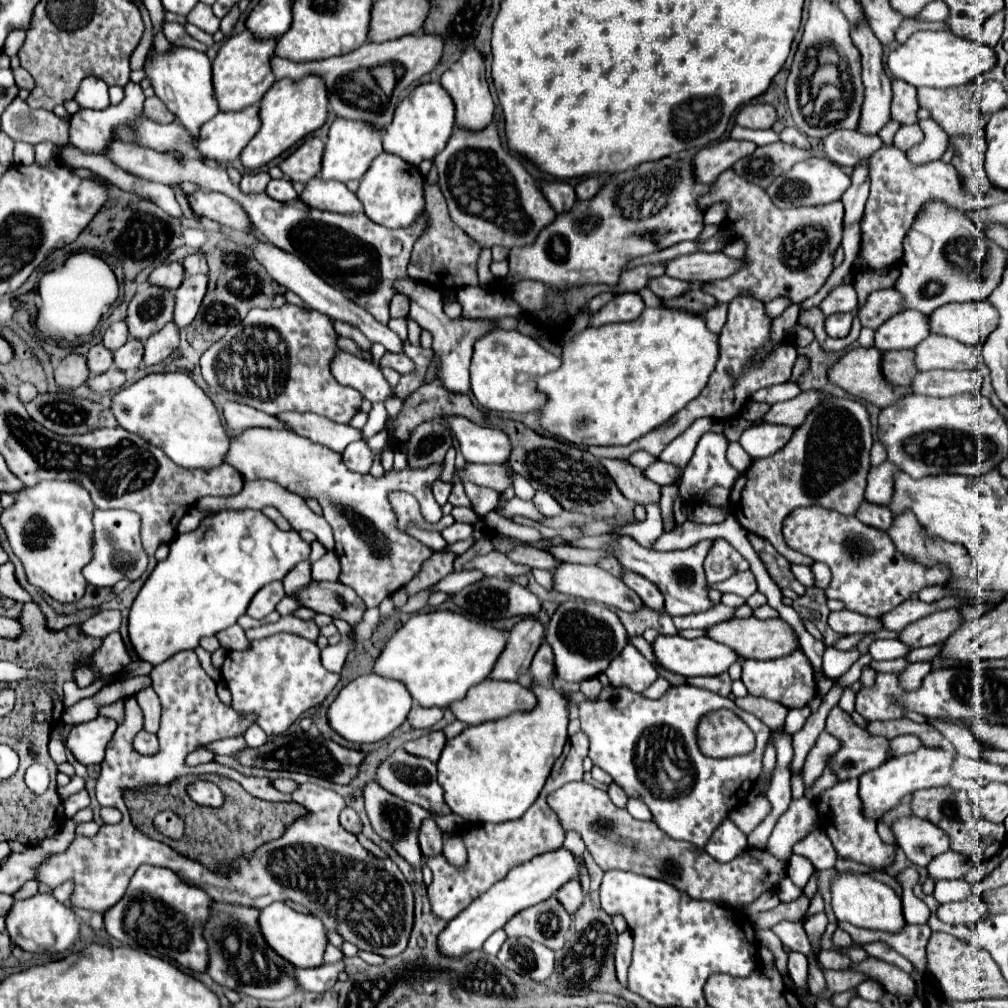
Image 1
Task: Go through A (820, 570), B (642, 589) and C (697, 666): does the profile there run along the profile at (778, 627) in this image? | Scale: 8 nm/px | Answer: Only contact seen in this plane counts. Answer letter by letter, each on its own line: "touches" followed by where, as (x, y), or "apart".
A: apart
B: apart
C: touches (725, 645)

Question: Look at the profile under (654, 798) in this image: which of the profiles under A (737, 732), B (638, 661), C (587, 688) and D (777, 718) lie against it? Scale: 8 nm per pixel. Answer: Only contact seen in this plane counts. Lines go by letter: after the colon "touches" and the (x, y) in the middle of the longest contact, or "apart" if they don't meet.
A: touches (737, 717)
B: touches (630, 689)
C: touches (591, 700)
D: touches (753, 715)

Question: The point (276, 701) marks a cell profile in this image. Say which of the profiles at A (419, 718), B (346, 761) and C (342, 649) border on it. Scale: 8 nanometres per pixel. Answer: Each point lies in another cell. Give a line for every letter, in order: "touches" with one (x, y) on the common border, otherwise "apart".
A: apart
B: touches (276, 735)
C: touches (325, 667)

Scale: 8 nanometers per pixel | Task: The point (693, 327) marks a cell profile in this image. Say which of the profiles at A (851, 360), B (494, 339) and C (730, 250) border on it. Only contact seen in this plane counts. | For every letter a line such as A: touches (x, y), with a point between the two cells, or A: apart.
A: apart
B: touches (539, 378)
C: apart

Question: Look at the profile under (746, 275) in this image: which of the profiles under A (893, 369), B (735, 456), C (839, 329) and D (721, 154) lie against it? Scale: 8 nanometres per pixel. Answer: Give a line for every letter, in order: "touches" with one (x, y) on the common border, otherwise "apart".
A: apart
B: apart
C: apart
D: touches (719, 175)

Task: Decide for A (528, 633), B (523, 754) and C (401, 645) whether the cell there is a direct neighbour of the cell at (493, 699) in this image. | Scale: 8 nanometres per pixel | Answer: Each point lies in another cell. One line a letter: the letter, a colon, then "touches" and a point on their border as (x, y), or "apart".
A: touches (502, 679)
B: touches (510, 713)
C: touches (467, 691)

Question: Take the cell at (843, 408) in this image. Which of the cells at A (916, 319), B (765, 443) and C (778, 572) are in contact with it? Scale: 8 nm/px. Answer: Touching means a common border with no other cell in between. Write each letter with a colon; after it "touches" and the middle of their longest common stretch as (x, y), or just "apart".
A: apart
B: touches (776, 451)
C: touches (771, 545)

